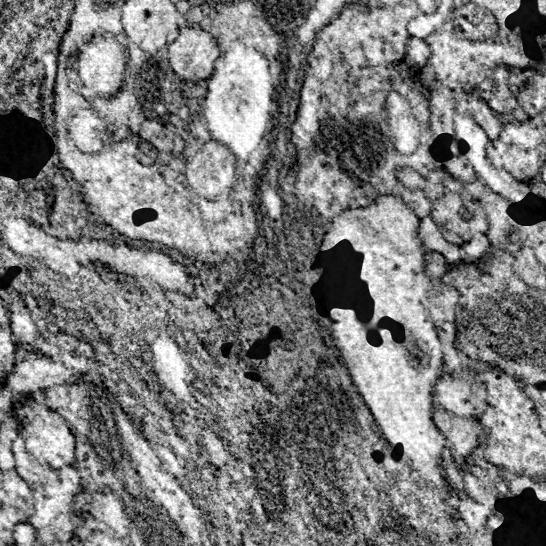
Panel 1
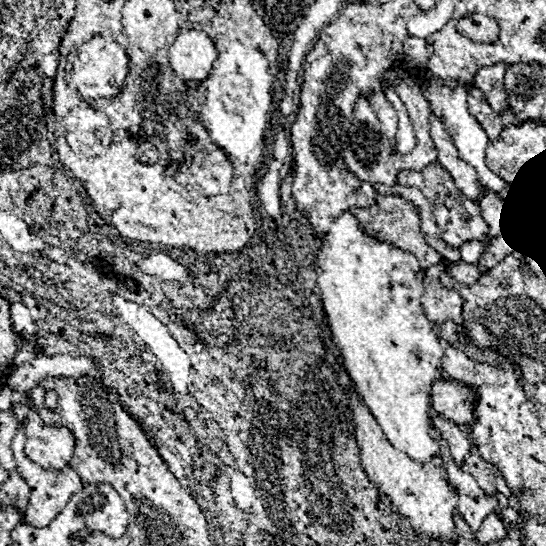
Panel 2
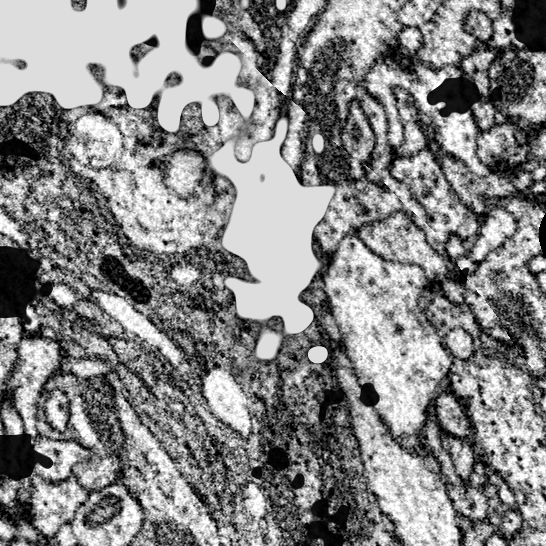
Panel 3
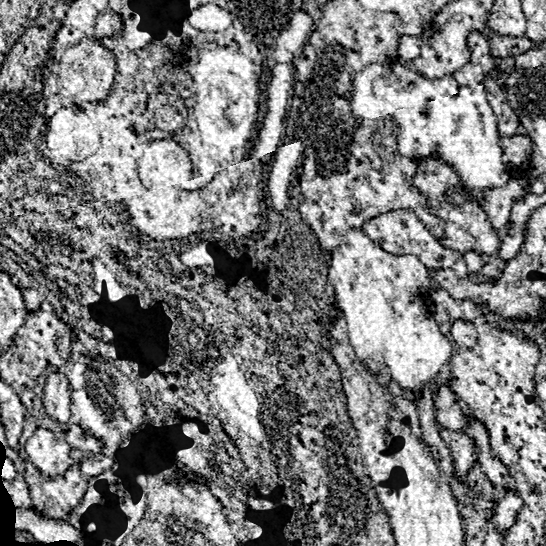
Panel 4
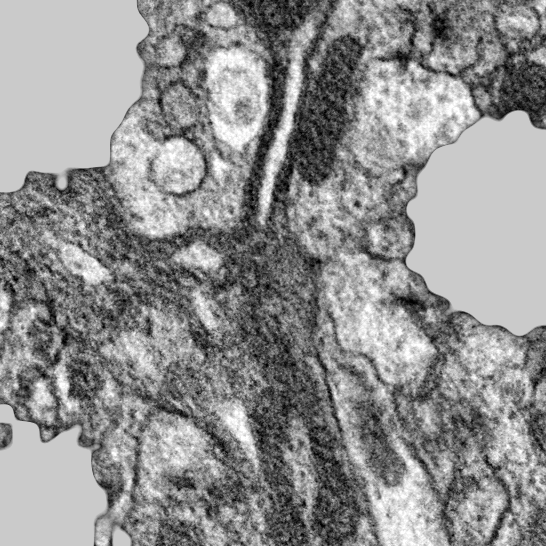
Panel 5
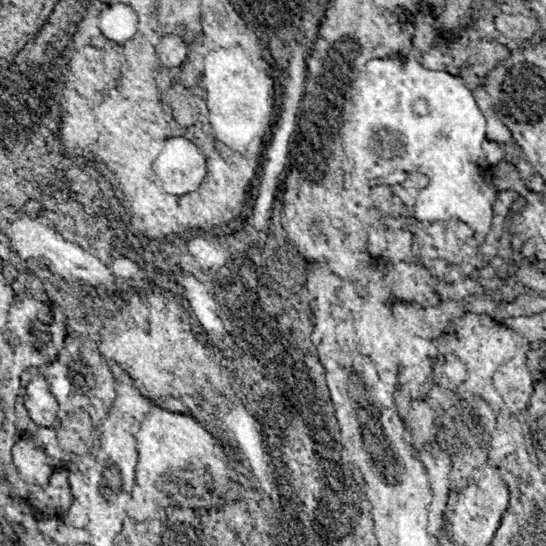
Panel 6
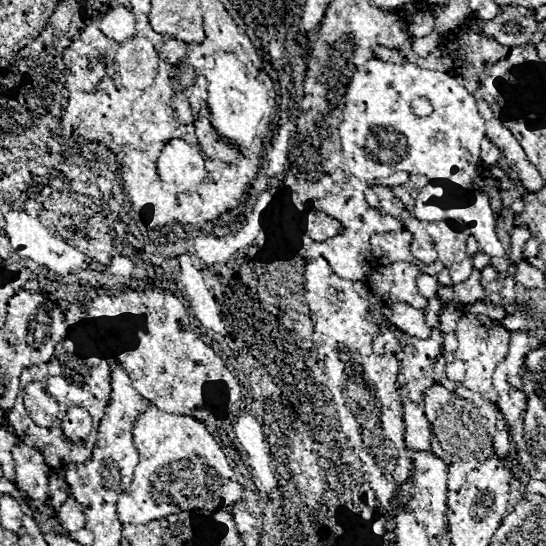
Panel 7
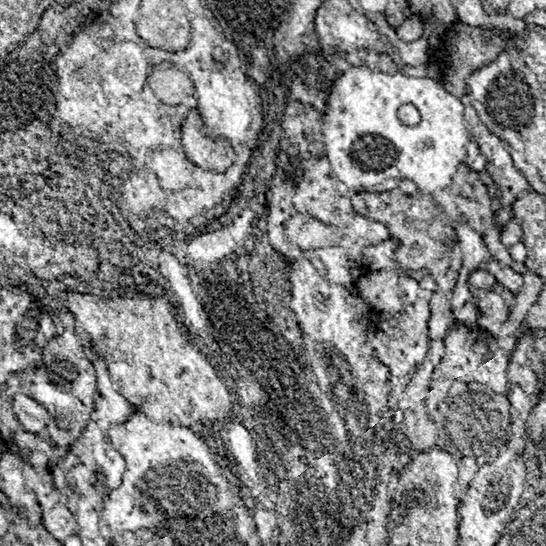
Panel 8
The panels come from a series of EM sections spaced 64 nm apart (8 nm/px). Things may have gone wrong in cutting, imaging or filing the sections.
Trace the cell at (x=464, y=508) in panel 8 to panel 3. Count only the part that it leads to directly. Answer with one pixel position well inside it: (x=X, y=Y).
(x=510, y=523)

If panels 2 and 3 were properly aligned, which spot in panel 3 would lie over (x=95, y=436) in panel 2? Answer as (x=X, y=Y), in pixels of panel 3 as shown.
(x=105, y=445)

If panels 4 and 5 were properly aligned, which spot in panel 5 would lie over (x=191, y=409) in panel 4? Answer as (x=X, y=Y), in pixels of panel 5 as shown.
(x=178, y=412)

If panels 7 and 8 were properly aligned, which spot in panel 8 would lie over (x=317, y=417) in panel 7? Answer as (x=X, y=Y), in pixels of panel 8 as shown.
(x=305, y=423)

